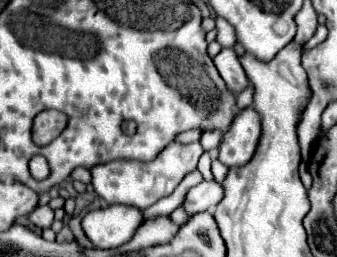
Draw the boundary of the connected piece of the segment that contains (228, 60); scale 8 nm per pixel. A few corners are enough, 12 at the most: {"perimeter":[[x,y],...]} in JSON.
{"perimeter":[[234,48],[214,58],[220,76],[234,96],[250,84]]}

